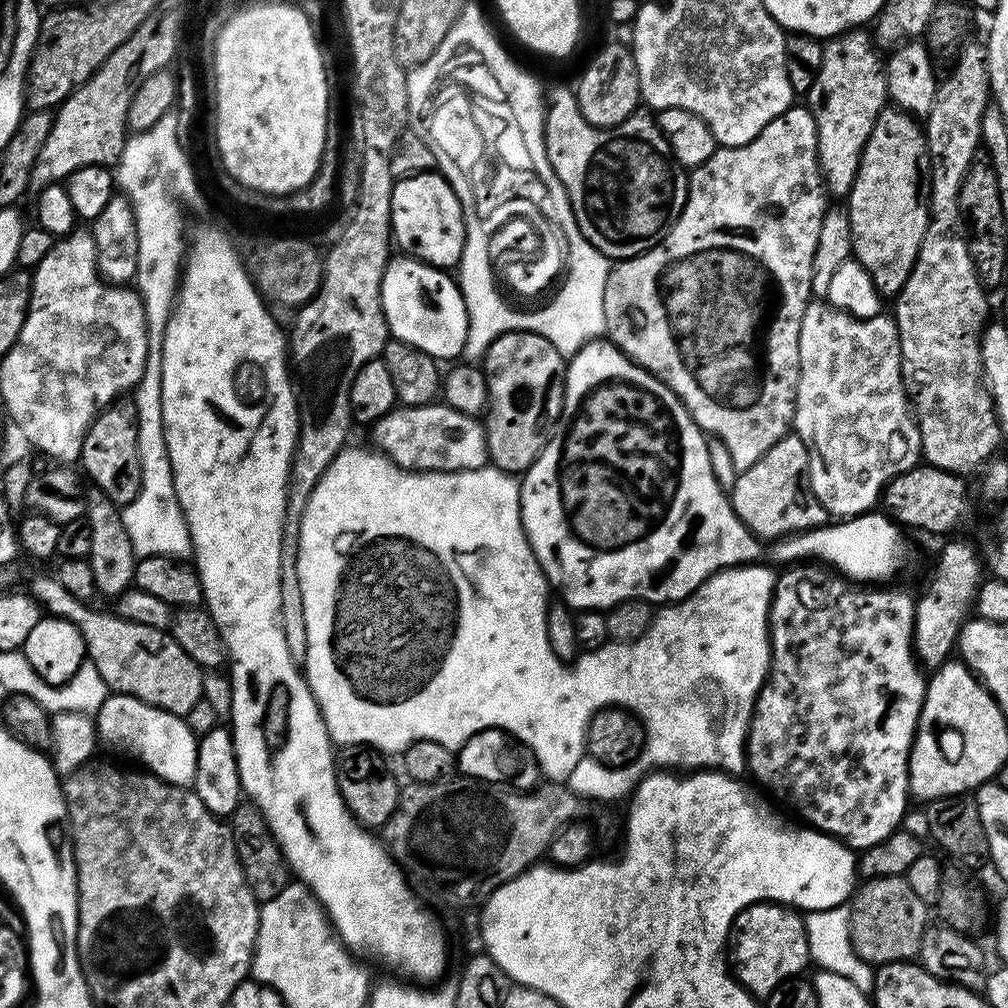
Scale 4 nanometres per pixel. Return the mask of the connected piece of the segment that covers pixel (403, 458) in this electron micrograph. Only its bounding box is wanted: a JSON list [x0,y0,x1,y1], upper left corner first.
[371,402,489,472]

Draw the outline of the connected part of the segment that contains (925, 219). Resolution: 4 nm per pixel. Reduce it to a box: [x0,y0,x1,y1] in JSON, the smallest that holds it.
[846,106,931,297]

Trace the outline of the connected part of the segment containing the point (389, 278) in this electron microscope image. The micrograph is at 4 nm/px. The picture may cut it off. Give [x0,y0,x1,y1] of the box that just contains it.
[380,254,468,361]

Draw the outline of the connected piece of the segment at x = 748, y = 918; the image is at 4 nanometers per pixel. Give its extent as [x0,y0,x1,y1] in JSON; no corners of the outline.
[726,902,809,998]

